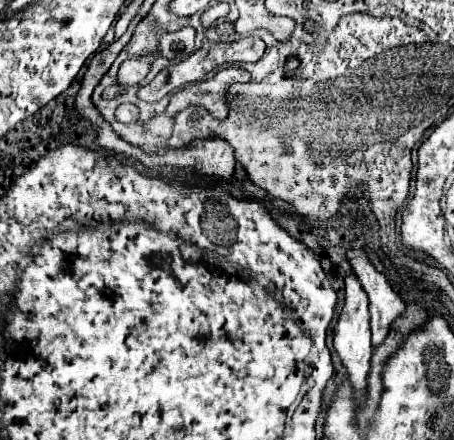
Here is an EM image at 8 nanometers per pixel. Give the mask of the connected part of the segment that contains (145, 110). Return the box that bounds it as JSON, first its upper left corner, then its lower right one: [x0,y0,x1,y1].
[136,98,168,120]

